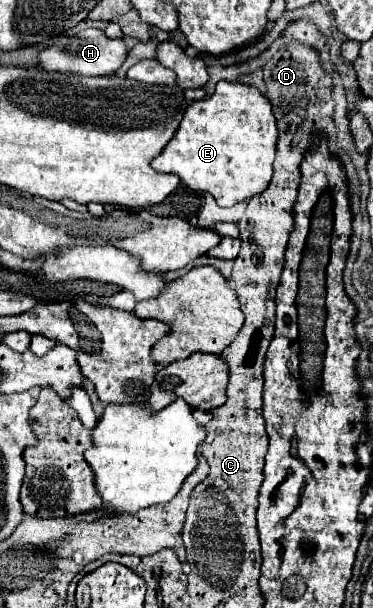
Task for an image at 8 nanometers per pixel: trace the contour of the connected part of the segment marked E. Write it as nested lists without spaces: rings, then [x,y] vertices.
[[[220,82],[210,98],[196,100],[186,108],[174,138],[152,160],[152,168],[158,172],[176,174],[180,184],[188,186],[192,192],[212,194],[220,206],[232,206],[264,192],[264,188],[270,184],[276,140],[276,118],[272,116],[270,102],[252,86],[244,86],[240,82]]]

